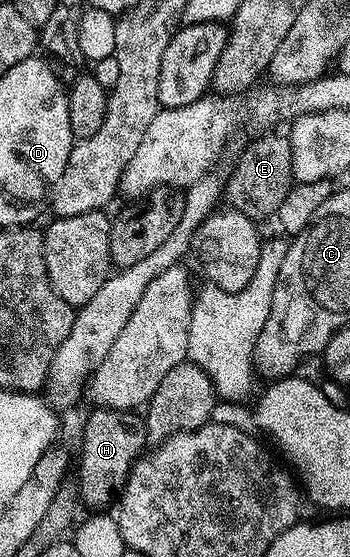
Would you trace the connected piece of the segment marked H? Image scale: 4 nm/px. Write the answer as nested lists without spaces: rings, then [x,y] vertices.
[[[95,407],[86,420],[86,433],[82,436],[82,453],[77,453],[77,499],[90,510],[106,510],[126,484],[130,471],[147,447],[146,421],[137,411],[120,408]]]

